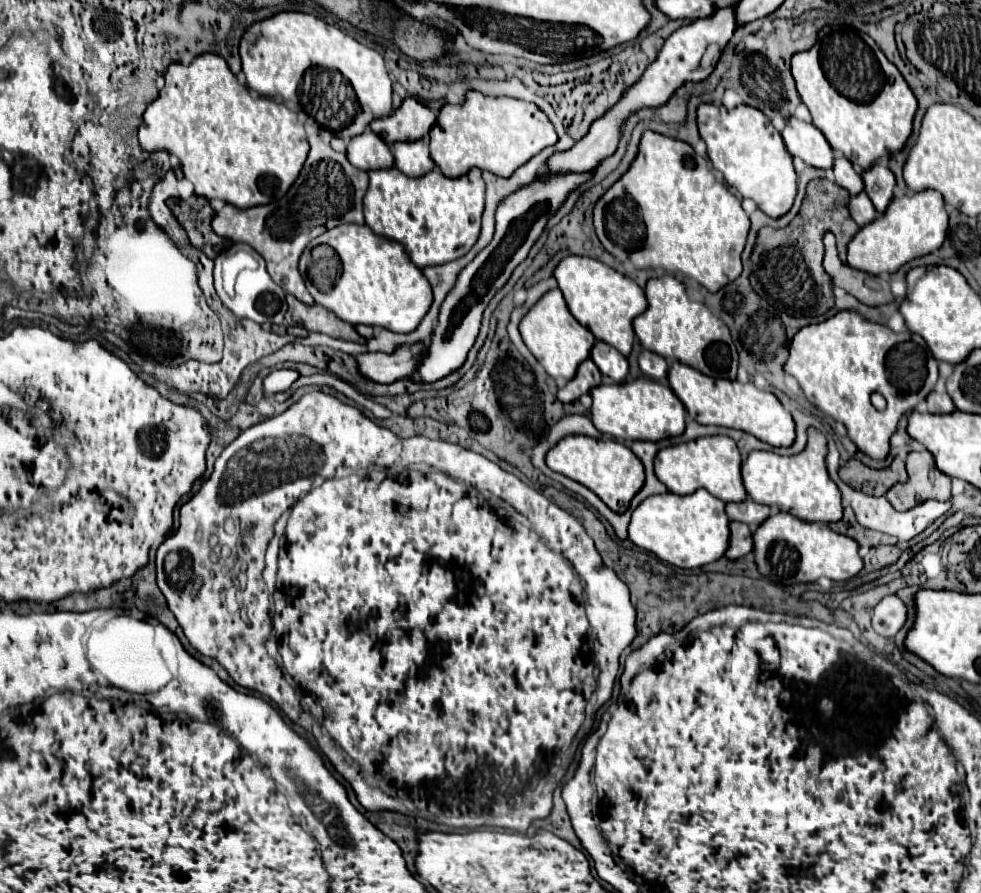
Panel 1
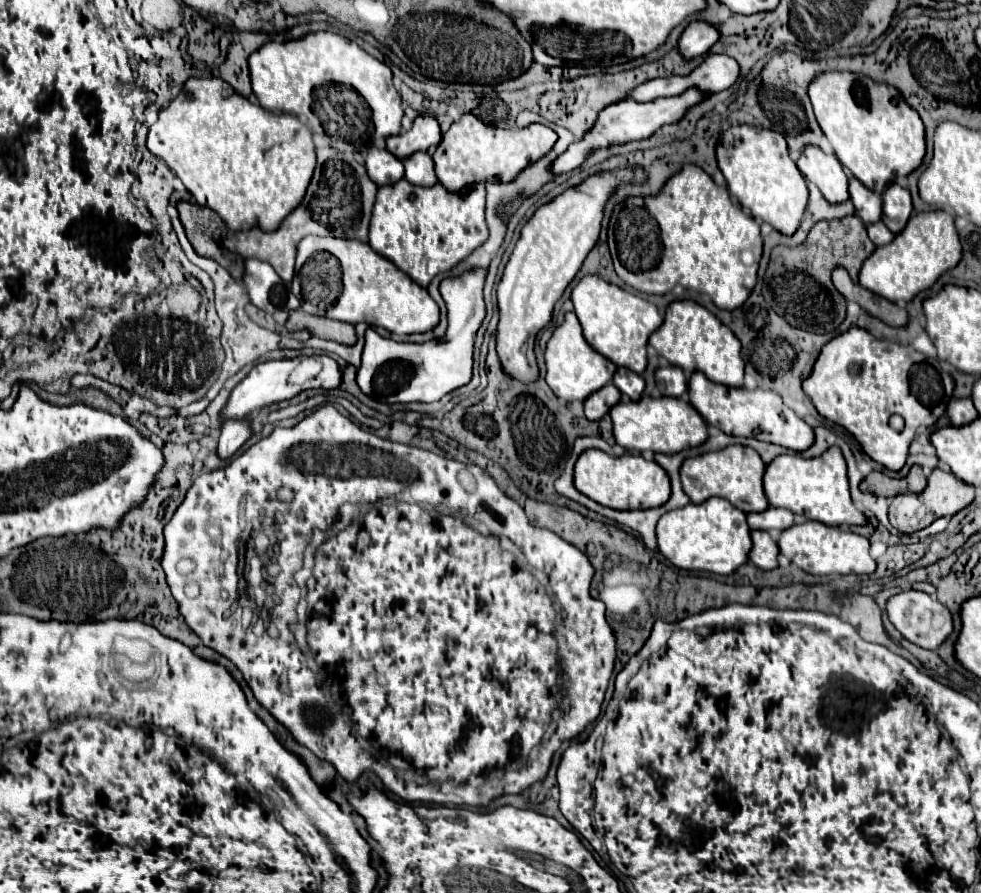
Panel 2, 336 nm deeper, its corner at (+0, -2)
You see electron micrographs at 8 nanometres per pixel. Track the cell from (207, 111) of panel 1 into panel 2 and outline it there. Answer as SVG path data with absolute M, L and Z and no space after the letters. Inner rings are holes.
M190 77L182 91L178 93L178 97L174 97L168 107L158 115L158 121L150 127L148 133L148 149L150 153L154 153L156 157L164 159L166 165L180 177L180 181L184 183L184 187L194 195L194 199L200 205L206 205L210 209L214 209L232 231L242 231L242 229L250 229L254 225L260 225L260 229L274 229L280 225L280 221L298 205L298 201L302 201L304 193L306 193L306 185L310 183L310 177L314 173L314 165L316 165L316 153L314 153L314 143L312 143L312 133L308 125L302 125L294 115L288 113L280 113L278 111L268 111L264 109L257 99L257 105L252 105L246 97L238 95L230 85L226 85L226 81L222 79L208 79L208 77Z

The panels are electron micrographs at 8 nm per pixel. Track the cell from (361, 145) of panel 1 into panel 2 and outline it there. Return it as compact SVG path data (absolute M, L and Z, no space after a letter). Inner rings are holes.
M378 147L368 149L366 171L376 185L390 185L404 177L402 161L396 159L388 149L378 149Z

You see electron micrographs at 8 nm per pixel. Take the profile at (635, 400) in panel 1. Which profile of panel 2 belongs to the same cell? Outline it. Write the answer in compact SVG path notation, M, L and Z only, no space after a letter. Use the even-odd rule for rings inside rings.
M648 397L640 401L620 401L610 409L614 423L614 439L628 451L678 453L706 441L706 421L684 397Z

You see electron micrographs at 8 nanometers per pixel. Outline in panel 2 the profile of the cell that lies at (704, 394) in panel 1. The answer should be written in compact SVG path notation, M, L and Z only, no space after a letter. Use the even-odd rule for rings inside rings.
M696 371L688 381L688 399L708 425L722 429L728 435L754 437L758 441L776 443L794 451L804 451L814 443L812 427L806 425L790 407L784 407L780 395L774 391L748 391L746 387L726 387L710 381L706 375Z

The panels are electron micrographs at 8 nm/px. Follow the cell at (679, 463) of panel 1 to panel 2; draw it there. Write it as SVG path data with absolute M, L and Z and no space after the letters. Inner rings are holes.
M728 445L726 449L686 459L680 467L682 489L686 491L692 503L702 503L708 497L722 497L744 513L764 511L768 507L768 499L762 489L762 475L764 463L760 455L744 445Z

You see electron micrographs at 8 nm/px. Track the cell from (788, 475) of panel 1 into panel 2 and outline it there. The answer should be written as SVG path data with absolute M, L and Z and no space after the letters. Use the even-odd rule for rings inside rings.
M838 447L814 459L794 455L778 455L764 473L764 493L770 507L786 507L788 511L824 525L866 525L866 517L854 507L848 491L846 461Z

